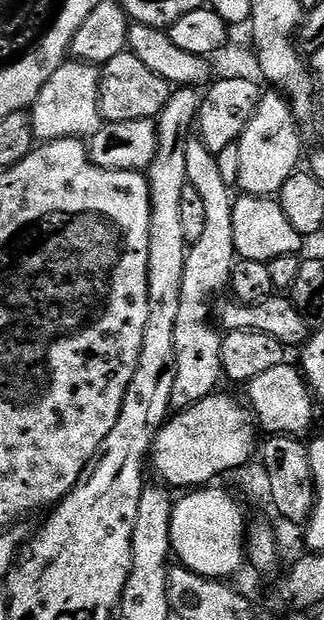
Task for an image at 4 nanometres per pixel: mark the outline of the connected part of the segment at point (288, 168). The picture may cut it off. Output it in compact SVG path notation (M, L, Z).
M278 91L267 92L260 96L253 119L249 119L237 142L241 159L241 168L237 170L238 188L249 197L278 195L281 187L285 187L285 179L300 168L299 156L303 153L303 141L299 138L301 125L295 120L290 101Z

